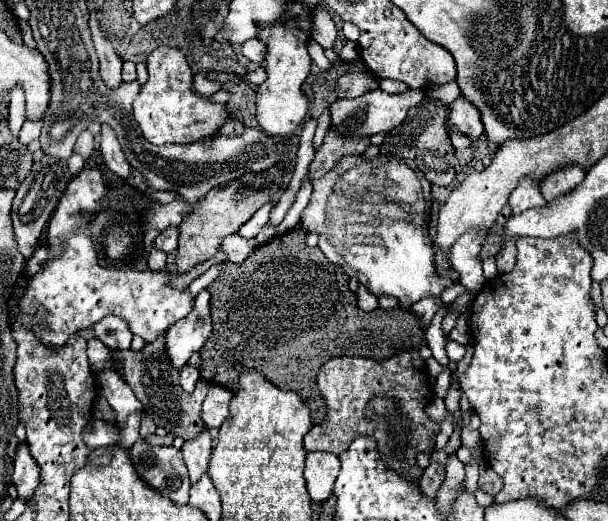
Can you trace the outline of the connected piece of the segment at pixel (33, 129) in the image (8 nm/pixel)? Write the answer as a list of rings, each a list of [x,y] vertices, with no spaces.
[[[26,120],[24,126],[22,126],[22,132],[20,132],[20,136],[18,136],[20,144],[28,146],[30,142],[38,140],[38,138],[40,138],[40,130],[42,130],[42,122],[40,122],[40,124],[32,124],[32,122]]]

